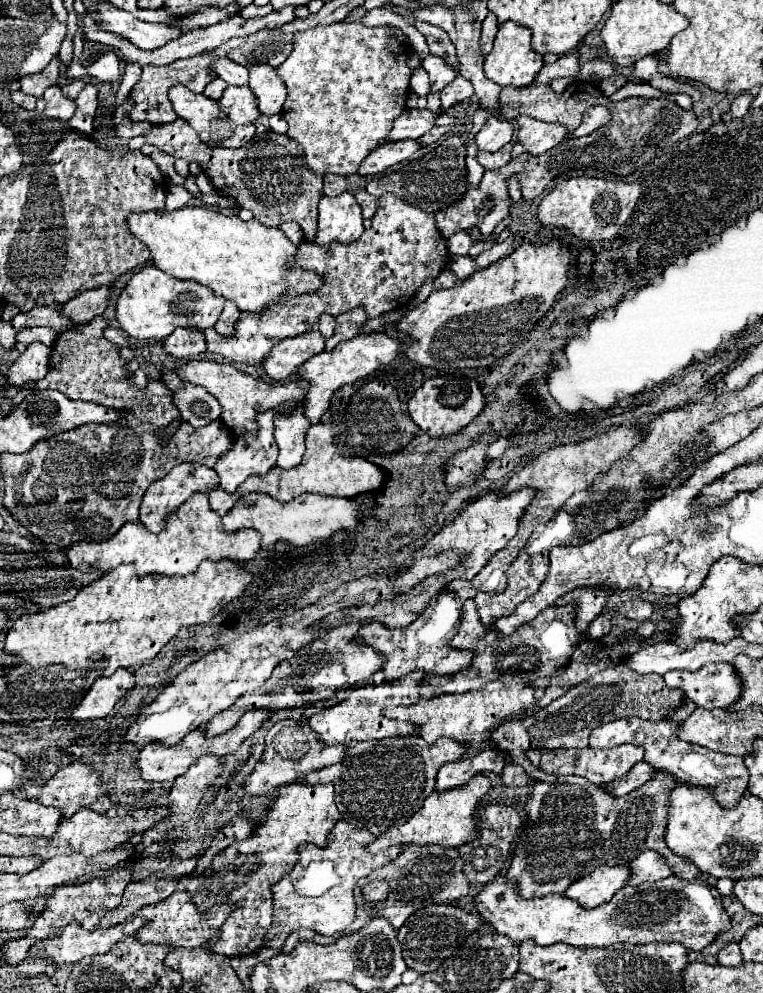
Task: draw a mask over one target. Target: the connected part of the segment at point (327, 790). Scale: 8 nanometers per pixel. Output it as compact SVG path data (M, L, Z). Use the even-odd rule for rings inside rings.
M282 785L278 787L278 799L272 805L266 825L262 825L262 829L258 829L252 839L226 847L200 875L180 879L180 887L194 895L202 909L210 909L210 905L216 903L238 905L238 909L230 913L228 921L224 921L220 939L212 945L214 953L242 957L264 947L264 935L272 923L272 911L262 911L262 904L273 906L272 885L282 879L282 873L288 873L296 865L300 859L300 845L326 845L326 837L338 819L340 811L334 803L334 785Z

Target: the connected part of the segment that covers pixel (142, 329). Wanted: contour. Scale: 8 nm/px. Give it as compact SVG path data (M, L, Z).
M146 265L132 275L132 279L126 283L120 297L116 299L116 321L130 337L164 341L176 327L196 327L202 331L214 327L224 301L224 297L214 295L204 285L168 277L160 269Z

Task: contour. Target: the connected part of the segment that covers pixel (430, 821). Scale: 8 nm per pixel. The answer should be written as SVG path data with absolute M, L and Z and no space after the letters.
M484 773L474 775L466 785L462 787L454 787L448 791L434 791L430 797L426 797L422 809L418 809L410 821L406 821L402 827L398 829L390 829L386 833L382 833L374 845L370 845L370 851L382 851L390 845L408 845L408 843L416 843L416 845L444 845L444 847L460 847L464 843L470 843L478 837L478 825L474 821L474 813L482 801L484 795L488 795L492 791L492 783Z

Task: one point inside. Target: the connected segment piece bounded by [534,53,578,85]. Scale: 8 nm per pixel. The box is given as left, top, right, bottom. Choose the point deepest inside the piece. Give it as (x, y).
(567, 66)

